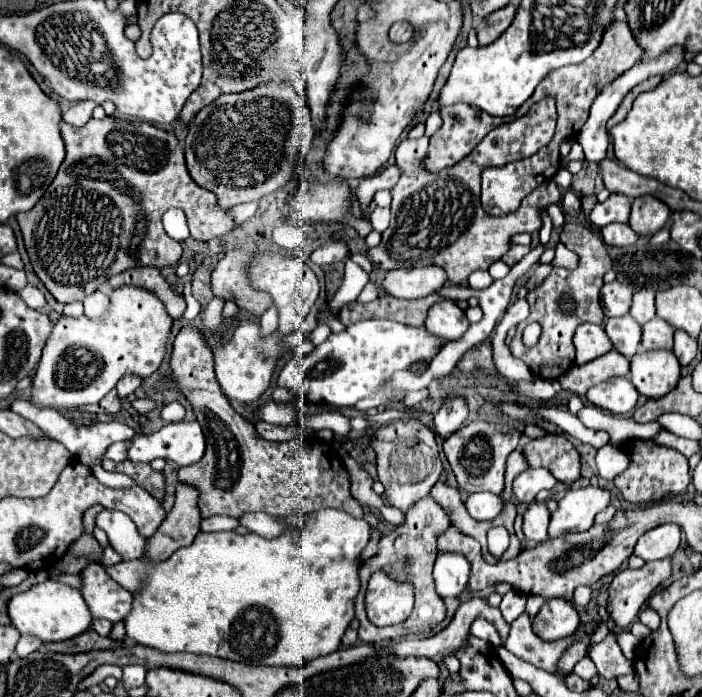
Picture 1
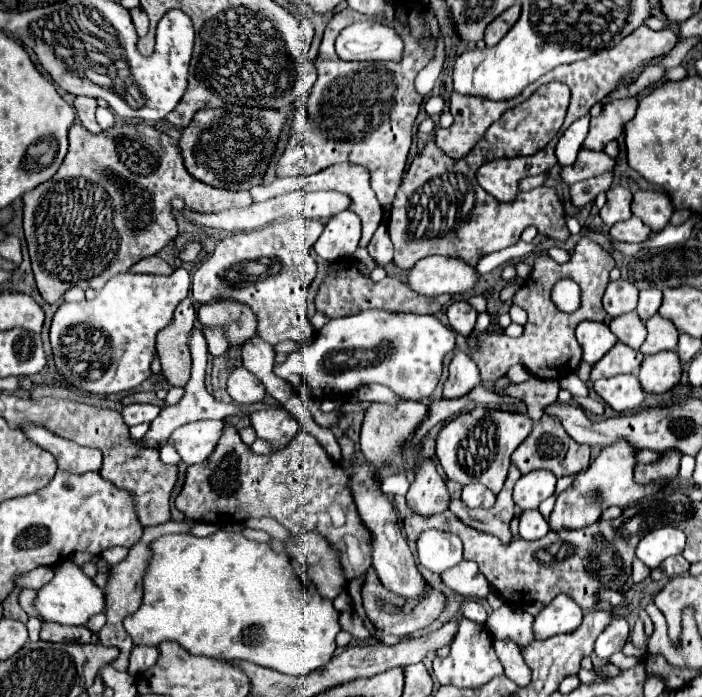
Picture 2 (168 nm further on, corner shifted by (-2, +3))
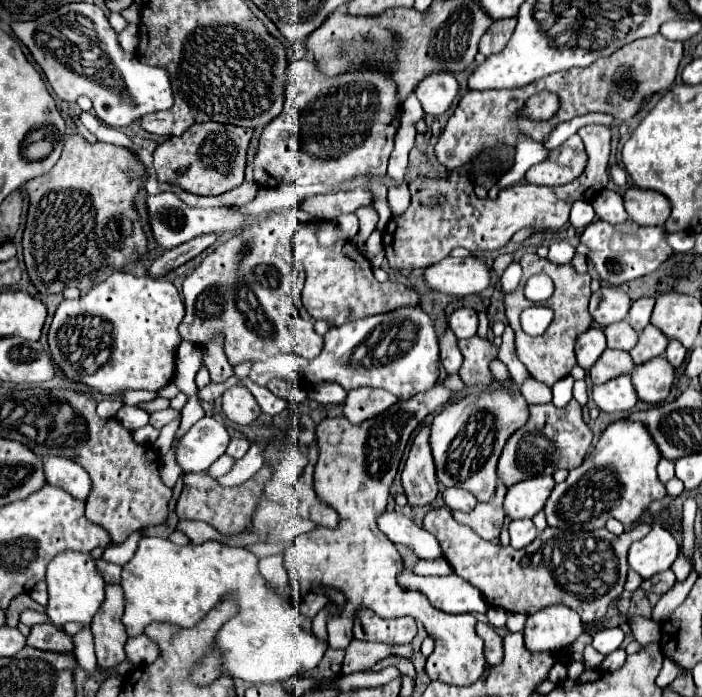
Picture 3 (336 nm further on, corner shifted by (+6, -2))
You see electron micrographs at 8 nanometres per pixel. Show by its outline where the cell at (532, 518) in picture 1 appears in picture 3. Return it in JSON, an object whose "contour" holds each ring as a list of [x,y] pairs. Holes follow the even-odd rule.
{"contour":[[[532,519],[510,521],[508,529],[510,529],[510,545],[512,545],[514,549],[522,549],[522,547],[530,545],[530,543],[538,537],[538,531],[536,531]]]}

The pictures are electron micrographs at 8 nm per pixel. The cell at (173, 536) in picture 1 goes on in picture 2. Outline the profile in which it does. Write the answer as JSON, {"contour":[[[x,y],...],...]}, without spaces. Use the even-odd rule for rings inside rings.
{"contour":[[[170,520],[170,522],[164,522],[164,524],[160,524],[160,526],[154,526],[154,528],[146,526],[142,538],[130,548],[128,556],[126,556],[122,562],[118,562],[118,564],[112,566],[112,572],[110,572],[112,576],[108,578],[108,584],[106,584],[106,588],[104,588],[104,594],[106,594],[106,610],[104,610],[104,614],[106,614],[106,624],[104,624],[102,632],[98,634],[98,638],[100,638],[100,644],[104,644],[104,646],[116,646],[116,648],[120,650],[118,660],[112,662],[112,666],[114,666],[116,670],[126,670],[126,668],[128,668],[128,656],[130,656],[130,650],[132,650],[132,646],[134,646],[134,644],[132,644],[132,638],[124,632],[122,620],[124,620],[128,614],[132,614],[132,612],[136,612],[136,610],[140,608],[140,602],[142,602],[142,576],[144,576],[144,568],[146,568],[148,556],[152,554],[152,552],[148,552],[148,544],[150,544],[152,540],[160,538],[160,536],[166,536],[166,534],[188,532],[190,526],[192,526],[192,520],[182,520],[182,522],[172,522],[172,520]]]}

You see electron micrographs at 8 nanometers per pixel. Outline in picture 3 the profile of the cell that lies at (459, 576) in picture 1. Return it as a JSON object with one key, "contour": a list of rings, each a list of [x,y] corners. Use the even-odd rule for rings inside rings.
{"contour":[[[386,511],[378,519],[378,527],[392,543],[406,545],[416,555],[416,559],[436,561],[444,557],[436,537],[432,537],[432,533],[418,527],[414,521],[410,521],[398,511]]]}

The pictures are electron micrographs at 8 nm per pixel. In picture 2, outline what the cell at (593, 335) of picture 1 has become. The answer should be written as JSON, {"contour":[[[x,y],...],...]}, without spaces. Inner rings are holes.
{"contour":[[[580,322],[576,328],[576,340],[584,352],[582,360],[588,364],[596,364],[618,342],[606,322]]]}

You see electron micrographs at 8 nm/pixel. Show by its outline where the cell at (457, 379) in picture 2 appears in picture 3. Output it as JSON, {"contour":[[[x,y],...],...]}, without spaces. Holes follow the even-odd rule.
{"contour":[[[446,329],[444,335],[440,337],[440,359],[442,359],[442,365],[448,375],[456,375],[462,367],[462,353],[460,353],[460,349],[456,345],[456,337],[452,335],[450,329]]]}

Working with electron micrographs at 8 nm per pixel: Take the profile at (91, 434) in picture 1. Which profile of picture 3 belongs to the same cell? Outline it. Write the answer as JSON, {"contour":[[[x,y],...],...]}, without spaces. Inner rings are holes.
{"contour":[[[146,425],[146,427],[140,427],[140,429],[132,431],[132,437],[134,437],[134,441],[136,441],[136,443],[150,445],[150,443],[154,443],[154,441],[156,441],[156,437],[158,437],[158,431],[156,431],[154,427]]]}

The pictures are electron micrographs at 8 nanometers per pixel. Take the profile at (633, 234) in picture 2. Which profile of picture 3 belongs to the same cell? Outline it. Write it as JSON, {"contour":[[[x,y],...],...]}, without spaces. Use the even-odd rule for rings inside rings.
{"contour":[[[600,219],[592,221],[584,229],[580,243],[592,249],[590,259],[600,273],[600,279],[608,285],[622,285],[636,277],[648,275],[672,255],[672,249],[664,239],[664,227],[640,227],[632,221],[626,221],[622,225],[610,225]]]}

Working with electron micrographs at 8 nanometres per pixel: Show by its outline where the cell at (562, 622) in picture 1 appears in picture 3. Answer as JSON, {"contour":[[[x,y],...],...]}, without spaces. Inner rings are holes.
{"contour":[[[552,605],[526,619],[524,641],[530,651],[556,651],[572,645],[584,631],[580,615],[564,605]]]}

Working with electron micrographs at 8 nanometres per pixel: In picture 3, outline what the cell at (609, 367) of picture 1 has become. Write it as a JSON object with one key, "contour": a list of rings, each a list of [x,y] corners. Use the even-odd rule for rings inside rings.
{"contour":[[[606,349],[602,353],[602,357],[592,365],[590,379],[592,379],[594,385],[600,385],[600,383],[606,383],[606,381],[616,379],[620,375],[630,375],[634,371],[634,367],[636,365],[634,365],[630,353]]]}

